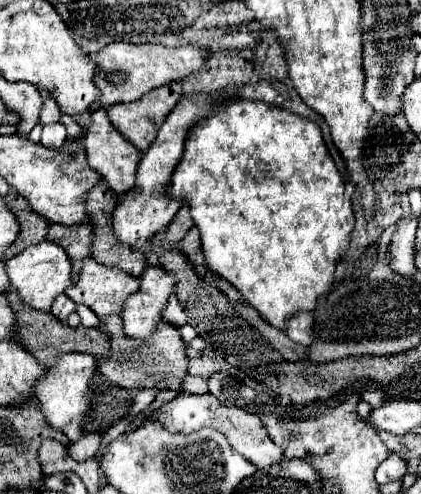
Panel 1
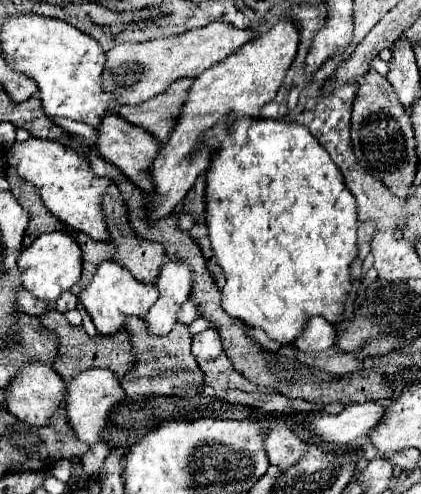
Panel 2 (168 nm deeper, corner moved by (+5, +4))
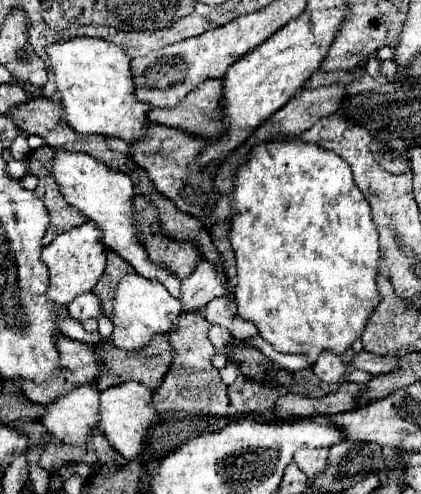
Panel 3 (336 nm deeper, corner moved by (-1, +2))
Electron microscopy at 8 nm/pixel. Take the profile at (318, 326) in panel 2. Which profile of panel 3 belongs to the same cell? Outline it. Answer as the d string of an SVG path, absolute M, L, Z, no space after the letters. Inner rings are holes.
M324 351L318 361L314 363L312 367L314 375L322 381L322 383L328 383L328 385L334 385L334 383L340 383L346 375L346 363L342 361L342 357L330 353L330 351Z

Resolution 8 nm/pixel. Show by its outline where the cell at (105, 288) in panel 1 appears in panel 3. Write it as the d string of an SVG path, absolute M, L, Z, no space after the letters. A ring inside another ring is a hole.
M126 275L118 283L114 299L114 333L112 343L124 351L136 351L150 345L152 337L158 333L170 333L178 329L178 317L182 315L182 305L174 299L162 283L144 279L140 275Z

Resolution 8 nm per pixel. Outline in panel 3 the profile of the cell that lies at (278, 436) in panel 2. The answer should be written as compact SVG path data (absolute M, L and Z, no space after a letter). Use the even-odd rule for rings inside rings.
M298 449L298 453L294 453L294 461L308 477L314 477L326 469L328 449Z

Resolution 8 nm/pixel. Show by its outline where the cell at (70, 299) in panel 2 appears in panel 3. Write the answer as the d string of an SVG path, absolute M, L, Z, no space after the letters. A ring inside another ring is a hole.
M92 293L80 295L76 297L70 305L68 305L68 315L74 317L76 321L86 321L86 319L98 319L102 315L102 307L100 307L100 299Z

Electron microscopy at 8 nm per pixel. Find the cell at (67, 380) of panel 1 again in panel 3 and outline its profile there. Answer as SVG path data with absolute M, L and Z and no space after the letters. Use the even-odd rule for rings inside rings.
M128 381L126 385L116 385L116 387L102 391L98 429L106 435L110 445L114 445L114 449L118 449L126 459L134 459L142 451L148 429L158 421L152 395L154 393L148 387L136 381Z

